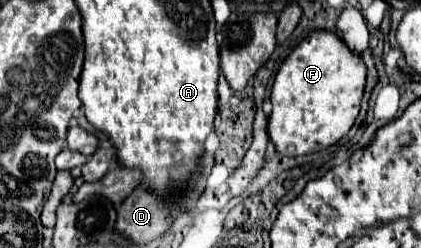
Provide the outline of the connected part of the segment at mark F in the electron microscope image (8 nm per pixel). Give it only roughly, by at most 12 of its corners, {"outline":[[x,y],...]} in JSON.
{"outline":[[331,31],[281,63],[267,133],[287,157],[353,127],[367,67]]}

